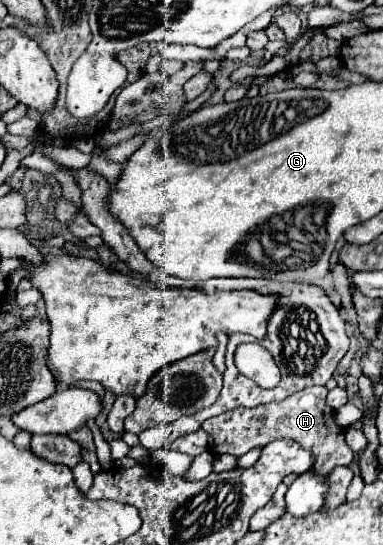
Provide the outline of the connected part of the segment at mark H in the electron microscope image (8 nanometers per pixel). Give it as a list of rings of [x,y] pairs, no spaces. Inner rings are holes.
[[[307,387],[299,393],[293,393],[281,403],[269,403],[259,407],[237,407],[225,411],[217,417],[203,421],[203,431],[209,435],[209,451],[215,455],[229,453],[241,457],[255,447],[265,447],[275,439],[289,437],[313,455],[313,473],[331,473],[339,465],[349,465],[353,461],[353,451],[345,441],[345,431],[335,423],[335,411],[325,405],[327,387]],[[231,447],[231,449],[229,449]]]

